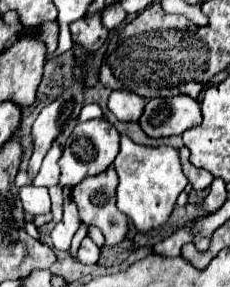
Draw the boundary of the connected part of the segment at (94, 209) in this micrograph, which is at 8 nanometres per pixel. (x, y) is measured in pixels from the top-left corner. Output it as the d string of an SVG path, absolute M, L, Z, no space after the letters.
M109 167L97 177L87 177L71 189L71 199L77 205L81 223L91 223L101 229L107 245L121 243L129 233L129 219L115 205L117 173Z

